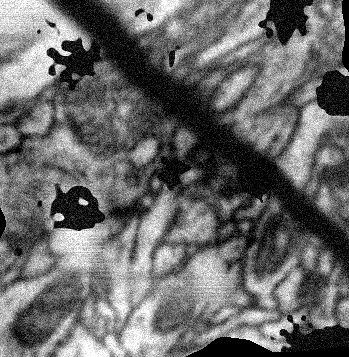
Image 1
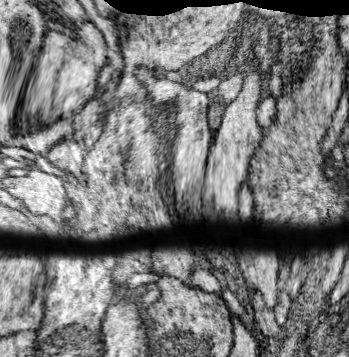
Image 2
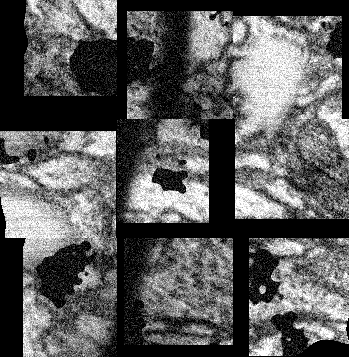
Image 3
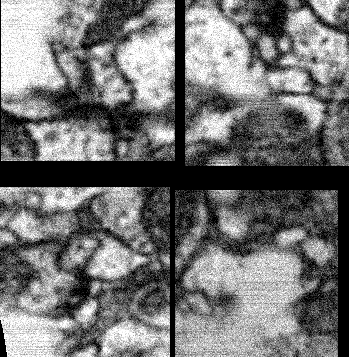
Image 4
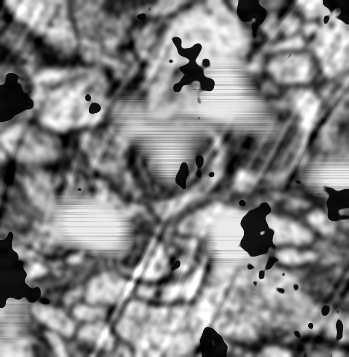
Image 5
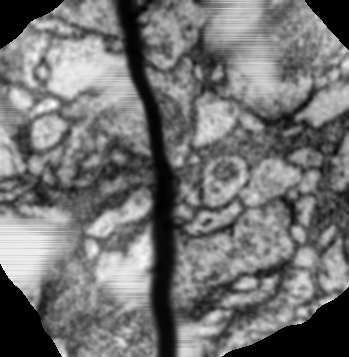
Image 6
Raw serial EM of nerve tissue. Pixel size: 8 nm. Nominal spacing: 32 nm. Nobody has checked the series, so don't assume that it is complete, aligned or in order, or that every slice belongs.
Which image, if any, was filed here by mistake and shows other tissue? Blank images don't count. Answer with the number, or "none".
1

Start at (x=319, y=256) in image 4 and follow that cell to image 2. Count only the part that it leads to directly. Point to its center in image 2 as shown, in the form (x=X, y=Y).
(x=229, y=88)

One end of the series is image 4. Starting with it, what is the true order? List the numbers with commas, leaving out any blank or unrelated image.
4, 5, 3, 6, 2

